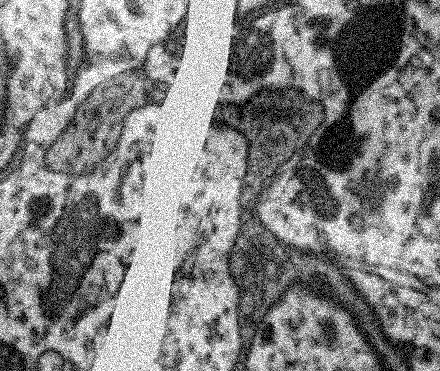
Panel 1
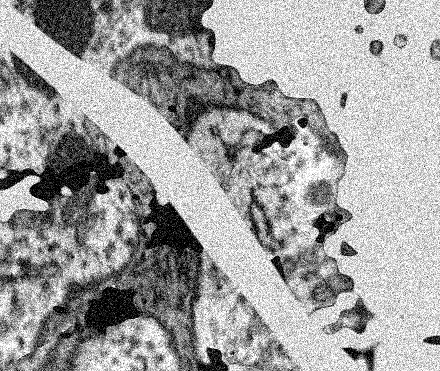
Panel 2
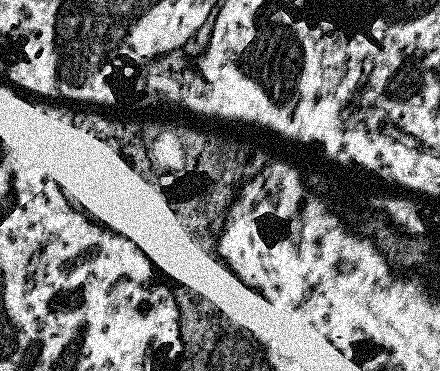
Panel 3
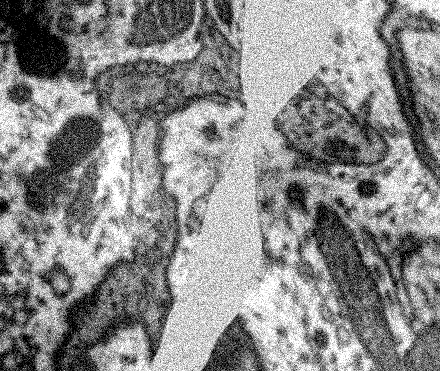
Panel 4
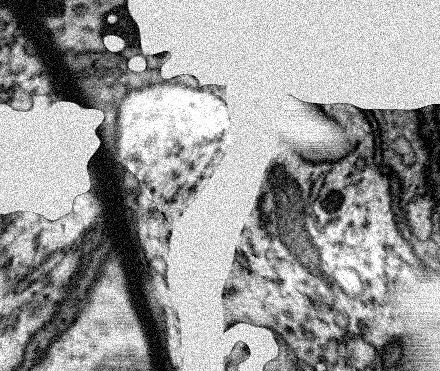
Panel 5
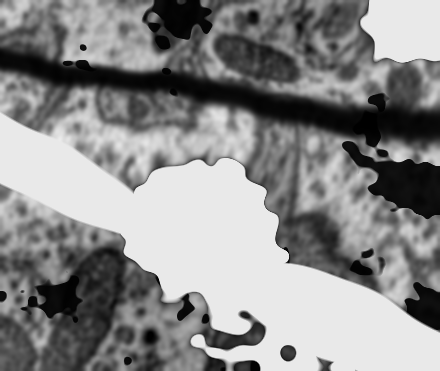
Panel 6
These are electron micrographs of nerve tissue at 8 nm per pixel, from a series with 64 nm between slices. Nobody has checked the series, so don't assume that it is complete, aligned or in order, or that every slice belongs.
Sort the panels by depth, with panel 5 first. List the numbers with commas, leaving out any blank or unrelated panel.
5, 1, 2, 4, 6, 3

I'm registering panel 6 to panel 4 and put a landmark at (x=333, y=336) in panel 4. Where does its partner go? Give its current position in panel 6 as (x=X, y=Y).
(x=134, y=333)

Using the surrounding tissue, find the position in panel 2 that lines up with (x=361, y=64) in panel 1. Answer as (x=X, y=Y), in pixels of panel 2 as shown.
(x=69, y=35)

